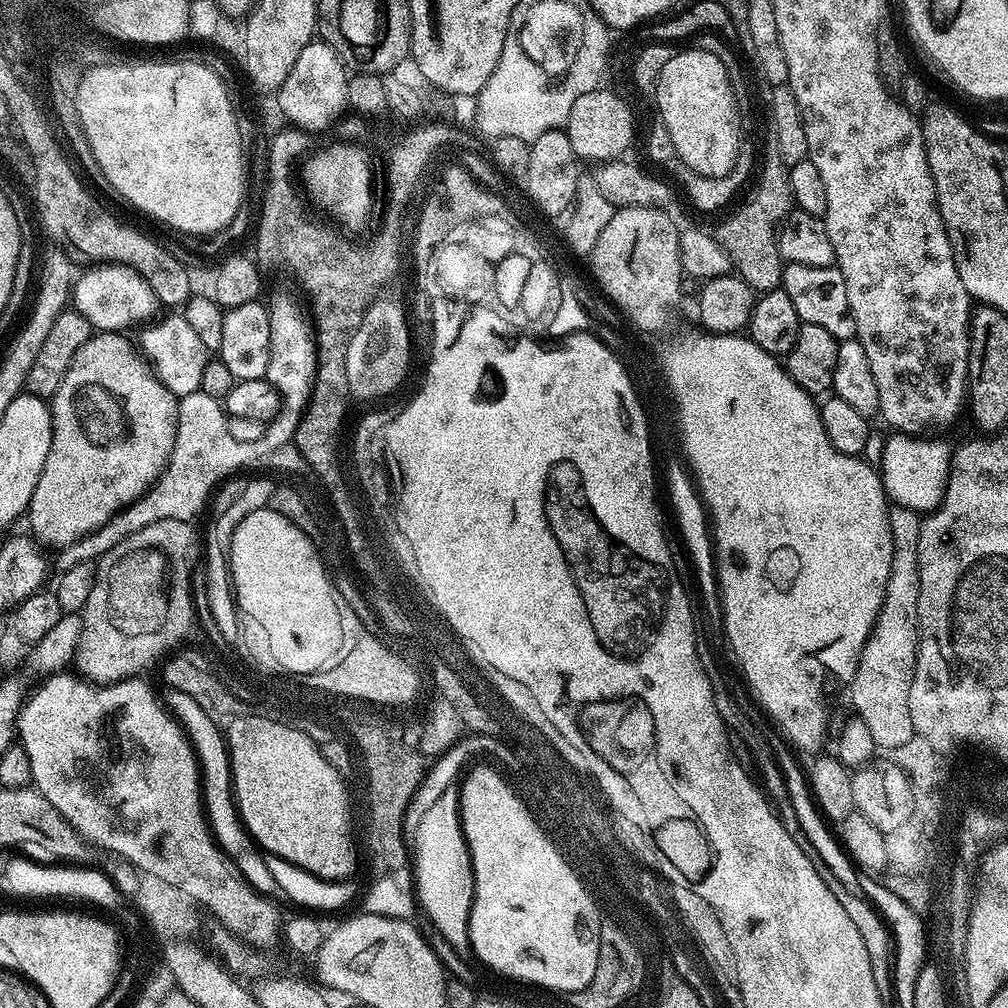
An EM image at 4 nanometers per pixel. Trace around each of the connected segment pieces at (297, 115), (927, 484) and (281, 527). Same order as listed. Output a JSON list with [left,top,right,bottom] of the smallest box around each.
[[278,39,349,128],[878,434,950,514],[230,507,356,672]]

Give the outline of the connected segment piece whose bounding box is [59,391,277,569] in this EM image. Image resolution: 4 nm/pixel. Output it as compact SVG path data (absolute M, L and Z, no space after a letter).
M202 391L179 397L176 413L176 441L168 464L156 479L156 483L127 508L121 508L119 512L115 512L102 527L95 528L91 536L84 536L72 544L63 545L59 549L59 567L66 569L70 566L78 566L78 562L92 560L94 556L92 542L95 540L101 540L104 543L96 548L95 555L101 557L110 550L114 550L118 542L130 538L130 534L138 534L138 530L146 530L146 526L154 526L154 522L195 521L195 516L207 504L209 507L210 497L215 493L221 481L239 473L236 471L243 464L261 462L267 453L276 449L276 444L272 444L272 432L267 428L260 441L235 441L233 435L228 432L228 421L229 417L219 399L208 397Z

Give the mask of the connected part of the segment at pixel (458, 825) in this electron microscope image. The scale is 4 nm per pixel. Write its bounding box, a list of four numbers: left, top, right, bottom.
[414,794,476,960]

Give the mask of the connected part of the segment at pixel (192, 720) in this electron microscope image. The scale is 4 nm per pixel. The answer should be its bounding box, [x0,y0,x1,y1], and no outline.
[167,691,279,894]

